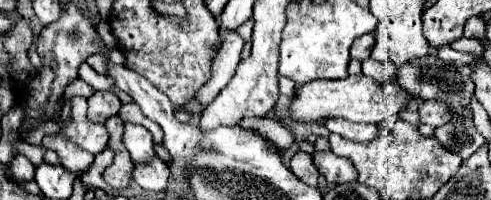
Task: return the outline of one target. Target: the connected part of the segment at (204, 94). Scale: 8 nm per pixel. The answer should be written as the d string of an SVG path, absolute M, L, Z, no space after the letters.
M222 33L222 35L224 43L220 53L216 55L216 61L212 63L212 77L208 79L208 83L204 83L204 87L200 87L200 91L194 97L202 105L202 109L206 109L212 103L212 99L216 99L216 95L228 85L228 79L232 79L240 63L240 51L244 47L244 39L238 37L238 33Z

